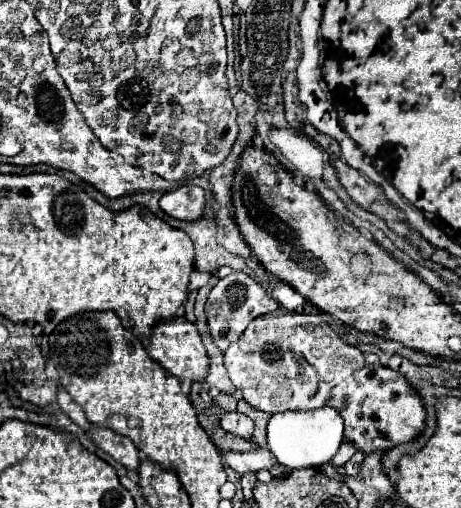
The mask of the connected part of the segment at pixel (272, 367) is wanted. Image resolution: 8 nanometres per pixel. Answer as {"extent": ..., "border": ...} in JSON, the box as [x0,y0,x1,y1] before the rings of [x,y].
{"extent":[224,310,366,414],"border":[[[280,310],[252,320],[246,332],[224,352],[224,364],[232,384],[252,408],[276,414],[284,410],[322,408],[328,392],[366,362],[356,346],[342,342],[324,314],[306,316]]]}

